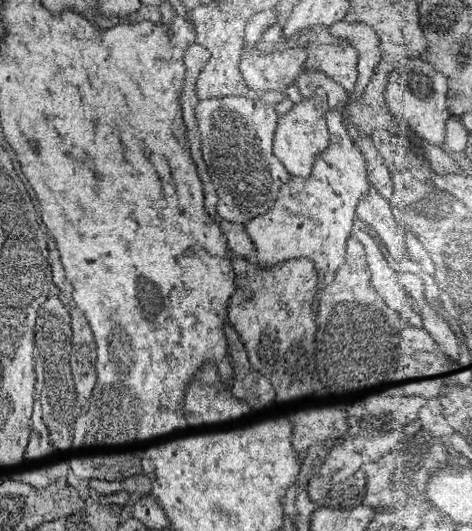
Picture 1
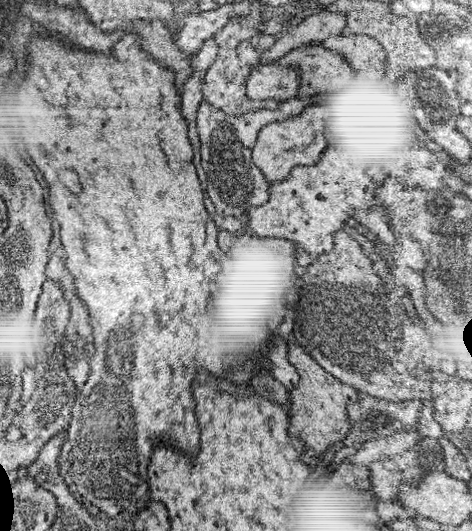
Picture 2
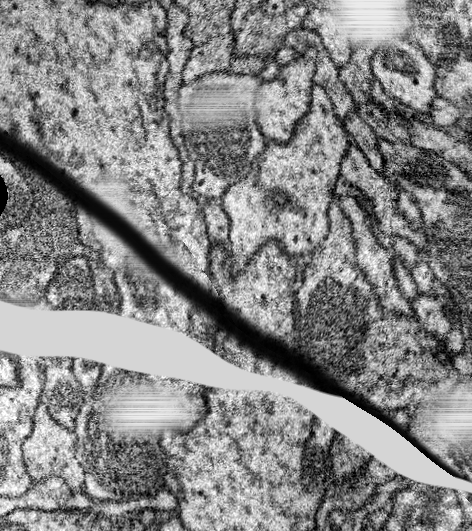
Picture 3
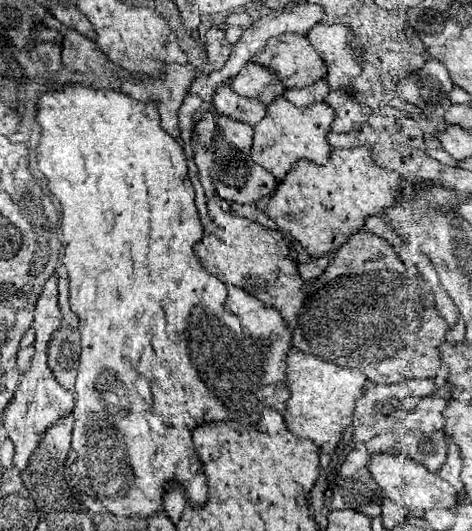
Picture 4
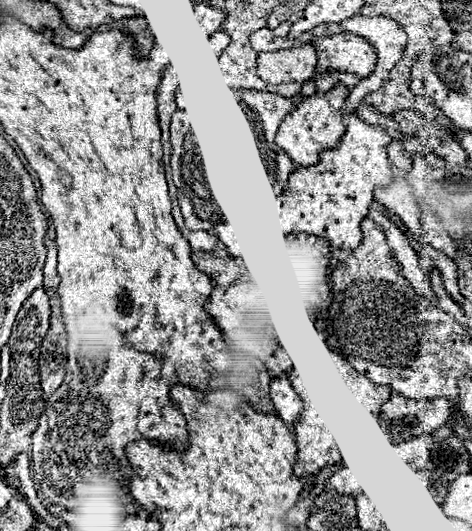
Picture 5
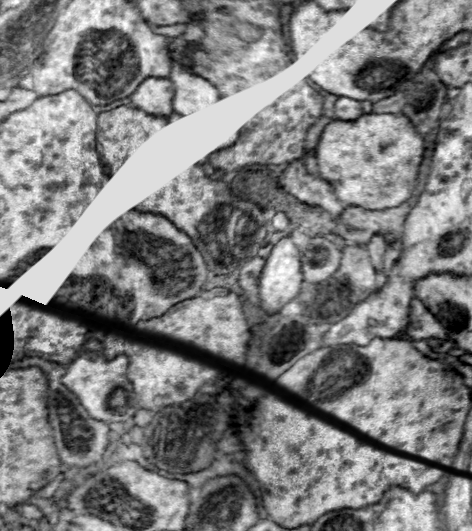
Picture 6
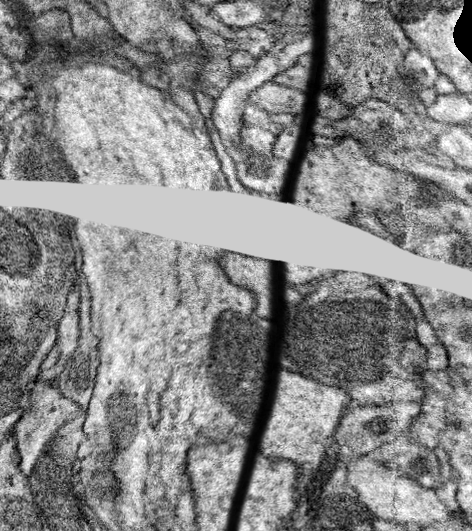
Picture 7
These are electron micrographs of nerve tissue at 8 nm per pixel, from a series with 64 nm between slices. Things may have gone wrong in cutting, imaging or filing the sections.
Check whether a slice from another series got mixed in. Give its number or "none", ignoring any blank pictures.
6

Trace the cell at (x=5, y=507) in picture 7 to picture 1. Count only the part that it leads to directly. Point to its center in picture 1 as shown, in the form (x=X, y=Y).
(x=15, y=507)

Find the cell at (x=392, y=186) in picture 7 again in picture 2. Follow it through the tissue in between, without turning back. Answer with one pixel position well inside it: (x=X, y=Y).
(x=304, y=208)

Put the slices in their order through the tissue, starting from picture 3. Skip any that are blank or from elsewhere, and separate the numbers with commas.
3, 1, 5, 2, 4, 7

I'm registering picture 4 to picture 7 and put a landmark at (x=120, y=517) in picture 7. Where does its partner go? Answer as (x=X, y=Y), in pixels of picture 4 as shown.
(x=127, y=502)

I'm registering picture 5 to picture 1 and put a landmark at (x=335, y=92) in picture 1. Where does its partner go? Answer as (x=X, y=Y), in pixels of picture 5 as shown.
(x=352, y=79)

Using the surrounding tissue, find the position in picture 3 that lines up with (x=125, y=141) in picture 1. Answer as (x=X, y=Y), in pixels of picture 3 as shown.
(x=107, y=128)

